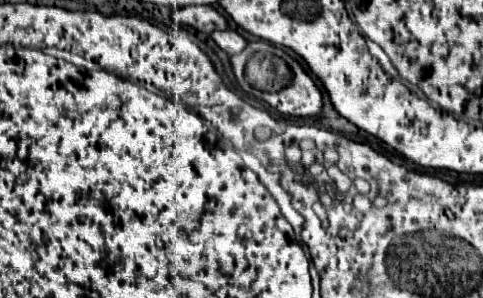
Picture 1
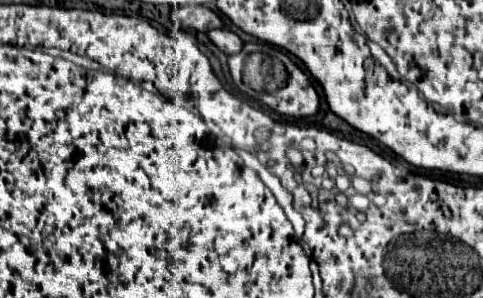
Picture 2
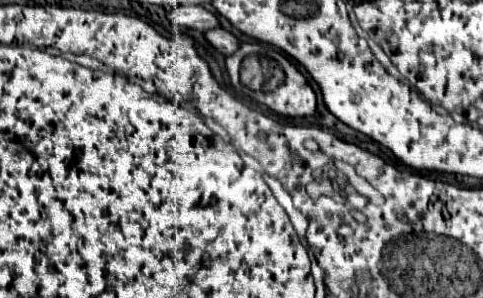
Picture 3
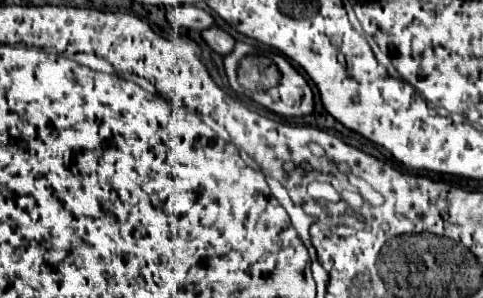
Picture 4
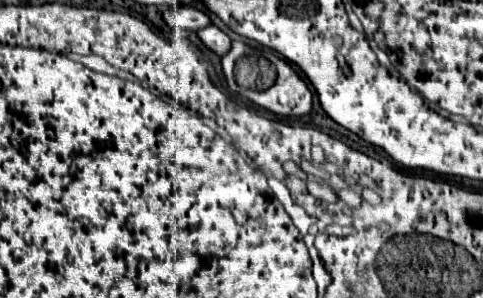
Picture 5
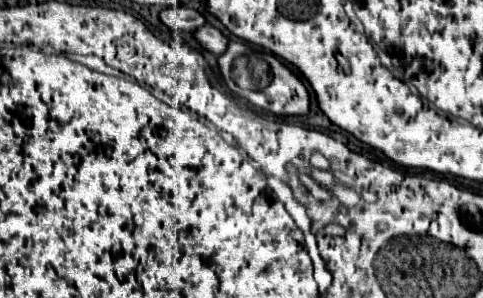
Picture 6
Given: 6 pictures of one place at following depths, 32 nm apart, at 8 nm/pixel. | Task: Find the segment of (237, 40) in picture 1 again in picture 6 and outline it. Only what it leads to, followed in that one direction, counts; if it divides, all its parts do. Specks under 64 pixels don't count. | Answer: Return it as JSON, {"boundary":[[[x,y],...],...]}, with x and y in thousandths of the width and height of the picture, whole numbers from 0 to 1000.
{"boundary":[[[418,87],[418,94],[410,94],[406,107],[402,107],[402,128],[410,134],[410,148],[418,154],[418,161],[427,161],[431,174],[439,174],[439,181],[447,181],[447,188],[455,188],[464,168],[468,168],[468,148],[472,148],[472,128],[451,101],[451,94],[443,94],[443,87]]]}

